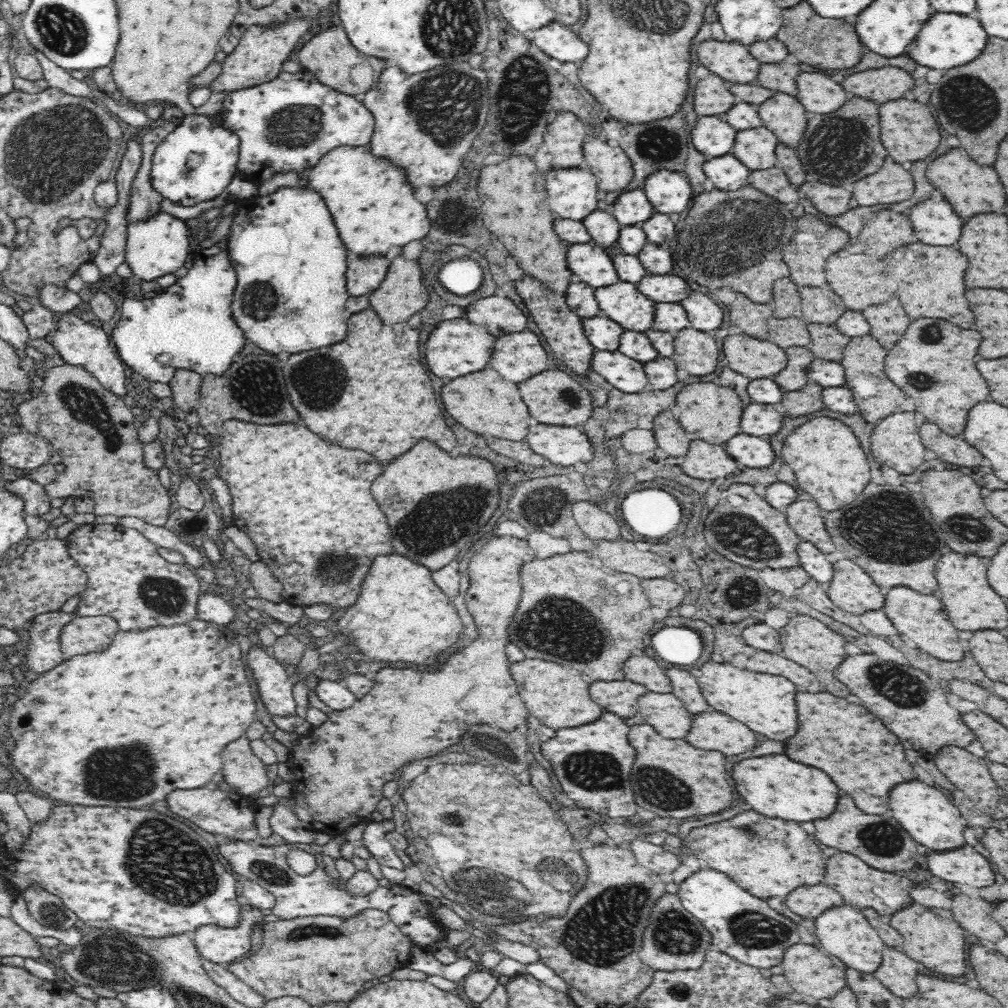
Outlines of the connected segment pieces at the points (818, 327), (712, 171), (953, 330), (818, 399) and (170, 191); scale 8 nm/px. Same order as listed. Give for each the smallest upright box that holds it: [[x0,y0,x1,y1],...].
[[807,323,851,362],[704,154,751,191],[886,318,990,437],[781,382,825,417],[152,113,240,206]]

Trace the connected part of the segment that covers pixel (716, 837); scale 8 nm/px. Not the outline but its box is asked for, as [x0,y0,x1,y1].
[687,810,826,899]

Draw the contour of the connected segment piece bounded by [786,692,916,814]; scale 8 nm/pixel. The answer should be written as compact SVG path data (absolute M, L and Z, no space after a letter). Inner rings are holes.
M798 692L796 704L800 714L800 730L794 740L786 742L786 754L802 764L822 768L828 776L832 776L840 790L854 796L862 812L884 814L888 810L890 790L898 784L916 780L916 772L904 756L900 738L864 706L848 704L828 692ZM850 740L858 742L848 744Z

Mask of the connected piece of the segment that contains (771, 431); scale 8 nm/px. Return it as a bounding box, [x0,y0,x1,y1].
[741,404,784,438]

